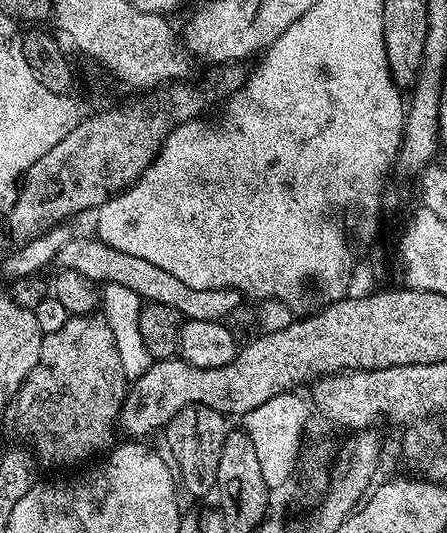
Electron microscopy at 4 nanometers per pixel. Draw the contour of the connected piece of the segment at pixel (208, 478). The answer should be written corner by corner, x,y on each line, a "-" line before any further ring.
189,405
175,415
165,427
166,445
170,448
173,468
181,488
194,497
202,497
217,486
216,467
220,467
220,451
228,432
228,421
212,407

